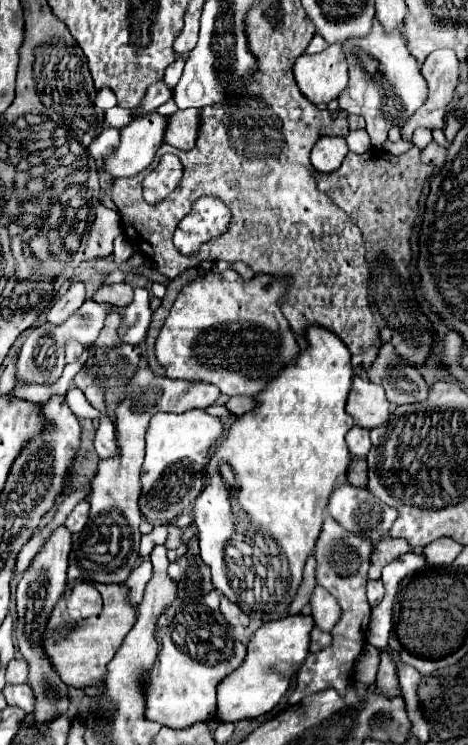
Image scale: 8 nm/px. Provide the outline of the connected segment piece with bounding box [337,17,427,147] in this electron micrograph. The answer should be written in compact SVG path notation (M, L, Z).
M373 19L373 27L365 37L343 41L343 53L349 63L349 85L339 95L339 107L347 113L361 115L367 123L367 133L373 147L381 147L387 139L387 131L393 125L403 125L419 105L427 99L427 83L419 71L417 61L411 57L401 31L385 31L383 25Z

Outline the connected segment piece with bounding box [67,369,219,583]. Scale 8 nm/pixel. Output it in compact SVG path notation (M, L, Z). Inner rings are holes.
M137 369L129 383L125 385L125 389L121 391L117 409L115 409L115 425L117 425L117 449L119 453L115 457L109 459L101 459L99 461L99 469L91 481L91 495L89 495L89 503L91 503L91 513L89 513L89 521L83 527L83 531L77 535L77 539L73 541L73 549L69 555L69 579L121 579L121 583L129 577L129 573L133 571L133 567L137 565L139 559L139 523L141 523L141 513L139 513L139 471L141 471L141 463L143 463L143 445L145 445L145 431L149 425L149 419L159 413L183 413L187 409L203 409L213 405L213 401L219 397L219 391L215 391L215 387L211 385L201 385L195 383L191 385L191 381L169 381L167 377L159 377L155 375L151 369Z

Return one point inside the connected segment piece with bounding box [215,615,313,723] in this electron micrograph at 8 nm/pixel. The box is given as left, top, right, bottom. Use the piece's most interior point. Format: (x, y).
(276, 649)

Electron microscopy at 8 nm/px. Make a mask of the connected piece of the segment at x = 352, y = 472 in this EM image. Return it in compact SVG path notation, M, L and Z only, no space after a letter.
M353 457L347 469L347 481L355 483L355 487L365 487L367 483L367 463L361 457Z

